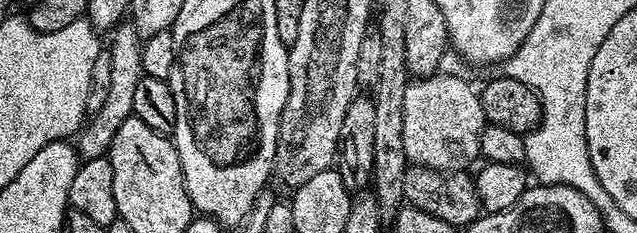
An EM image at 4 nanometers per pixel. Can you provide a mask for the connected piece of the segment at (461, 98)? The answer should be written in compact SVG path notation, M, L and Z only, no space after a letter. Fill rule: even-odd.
M436 73L428 79L416 79L408 82L405 89L405 153L408 164L428 167L434 171L467 171L474 159L480 158L479 146L481 133L485 126L483 106L479 100L479 91L466 83L466 78L458 75Z

